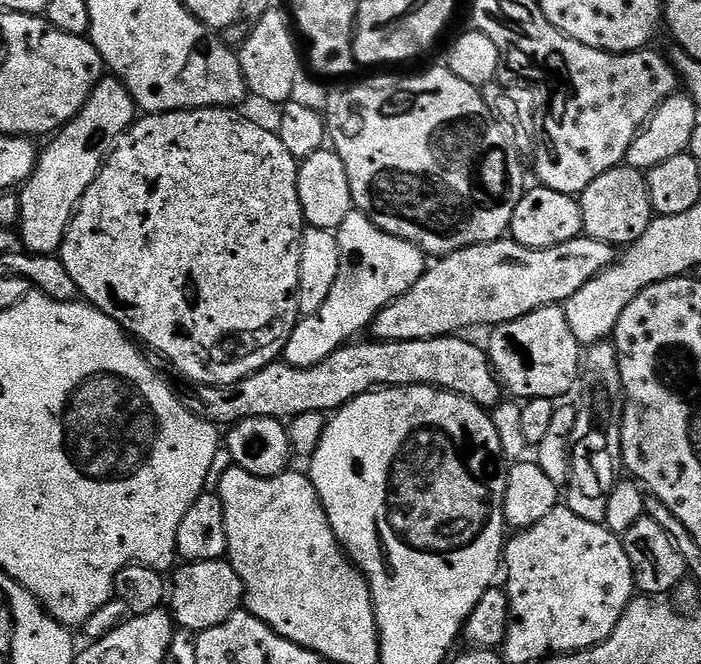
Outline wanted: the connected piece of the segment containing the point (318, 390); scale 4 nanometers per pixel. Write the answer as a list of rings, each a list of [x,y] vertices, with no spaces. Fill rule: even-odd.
[[[453,334],[429,340],[394,342],[373,339],[372,344],[349,342],[309,368],[273,362],[242,378],[237,384],[199,384],[186,380],[177,368],[159,354],[153,355],[150,363],[152,369],[174,389],[190,414],[217,426],[231,426],[246,418],[274,418],[288,422],[302,414],[331,414],[354,398],[377,388],[412,388],[416,384],[453,392],[474,402],[474,398],[470,397],[476,396],[478,372],[480,378],[484,378],[480,384],[480,392],[484,394],[476,405],[485,410],[496,408],[502,402],[502,385],[496,376],[482,372],[492,368],[492,361],[481,345],[479,348],[464,338],[463,335]]]

